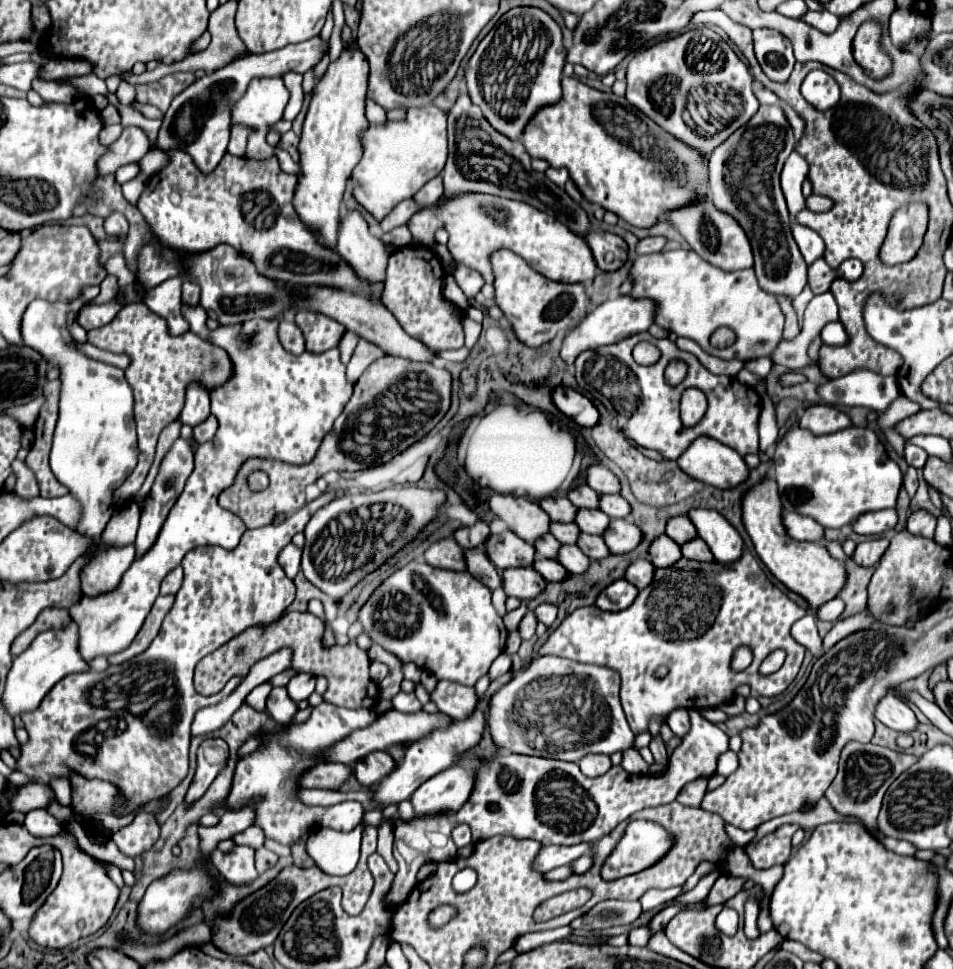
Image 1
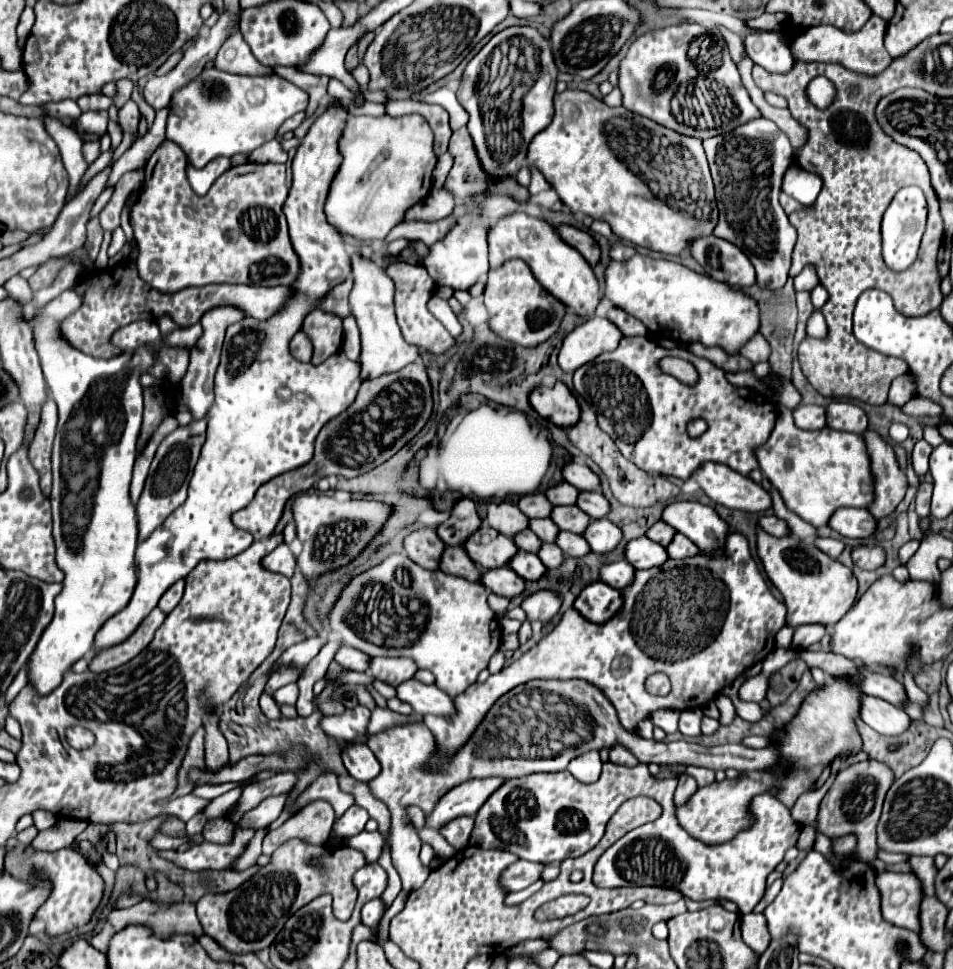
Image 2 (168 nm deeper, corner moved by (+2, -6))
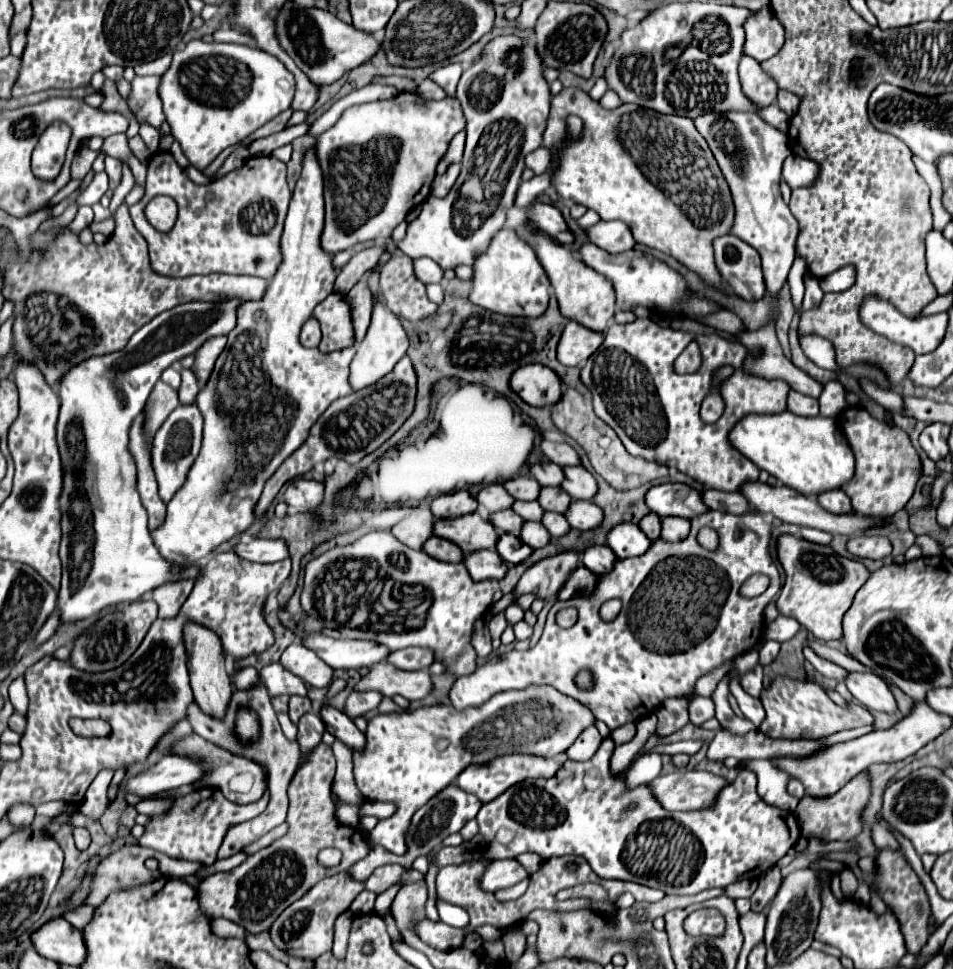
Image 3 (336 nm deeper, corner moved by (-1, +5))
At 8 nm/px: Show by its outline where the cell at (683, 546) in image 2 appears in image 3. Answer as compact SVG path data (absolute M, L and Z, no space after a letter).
M679 516L661 518L661 538L667 542L681 542L689 534L689 520Z

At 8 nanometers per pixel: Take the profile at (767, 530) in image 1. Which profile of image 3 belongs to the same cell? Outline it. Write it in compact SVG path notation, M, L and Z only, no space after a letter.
M789 534L779 538L777 554L787 574L781 594L777 598L779 614L795 618L819 640L841 640L841 620L851 608L857 590L869 580L869 570L861 562L835 554L829 546L811 544Z

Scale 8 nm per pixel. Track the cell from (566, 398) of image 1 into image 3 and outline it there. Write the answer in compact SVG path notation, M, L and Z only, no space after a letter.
M531 364L521 366L511 374L509 388L531 406L551 406L561 394L561 380L551 368Z

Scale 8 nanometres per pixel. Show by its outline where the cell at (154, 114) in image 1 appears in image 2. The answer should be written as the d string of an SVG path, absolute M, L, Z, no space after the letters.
M214 67L204 69L196 81L186 85L184 89L176 91L172 101L170 101L170 115L168 115L166 125L166 137L174 143L178 143L188 161L194 167L204 167L208 161L214 157L232 157L236 153L250 153L256 147L260 147L266 141L276 139L278 127L298 111L304 111L308 105L308 95L296 87L294 83L278 77L278 75L268 75L268 77L246 77L246 75L230 75L224 71L218 71Z

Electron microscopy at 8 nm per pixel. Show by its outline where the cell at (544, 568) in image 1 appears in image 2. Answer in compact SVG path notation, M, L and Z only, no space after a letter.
M518 553L516 555L516 559L512 559L510 561L510 565L512 565L512 569L520 575L520 577L524 577L526 581L538 581L544 573L546 573L546 567L544 567L544 563L536 557L536 555L532 555L532 553Z

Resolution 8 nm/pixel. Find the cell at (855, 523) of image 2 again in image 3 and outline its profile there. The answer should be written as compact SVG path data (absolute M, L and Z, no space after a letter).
M827 490L817 496L817 502L825 510L835 510L835 514L847 514L847 510L851 510L851 502L841 490Z

